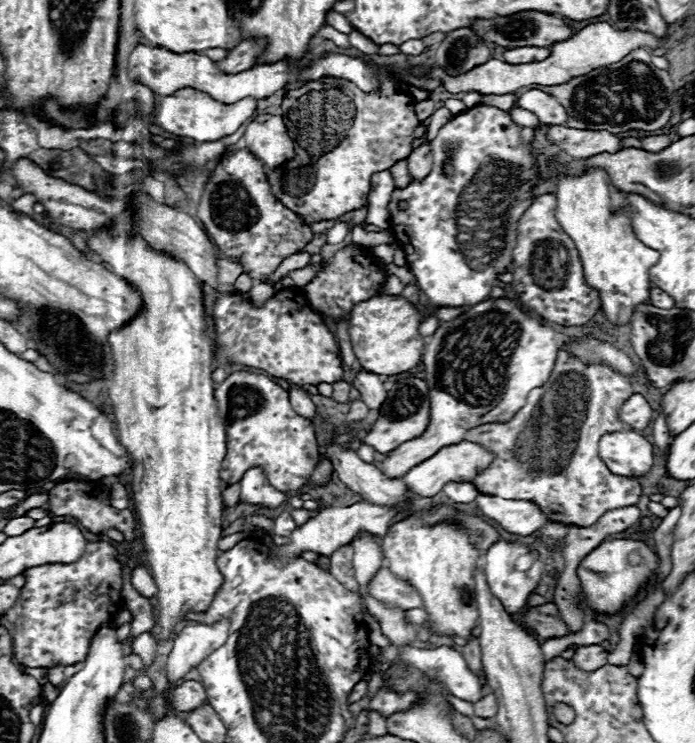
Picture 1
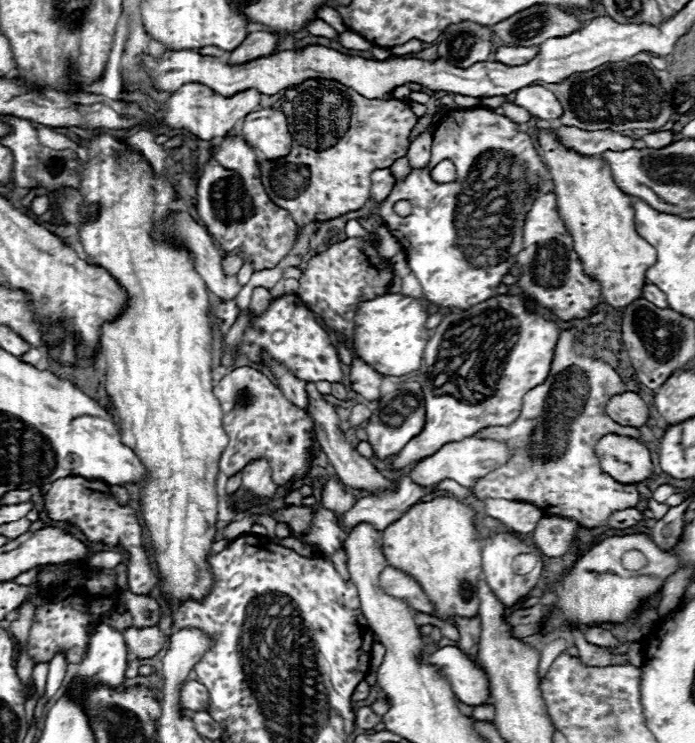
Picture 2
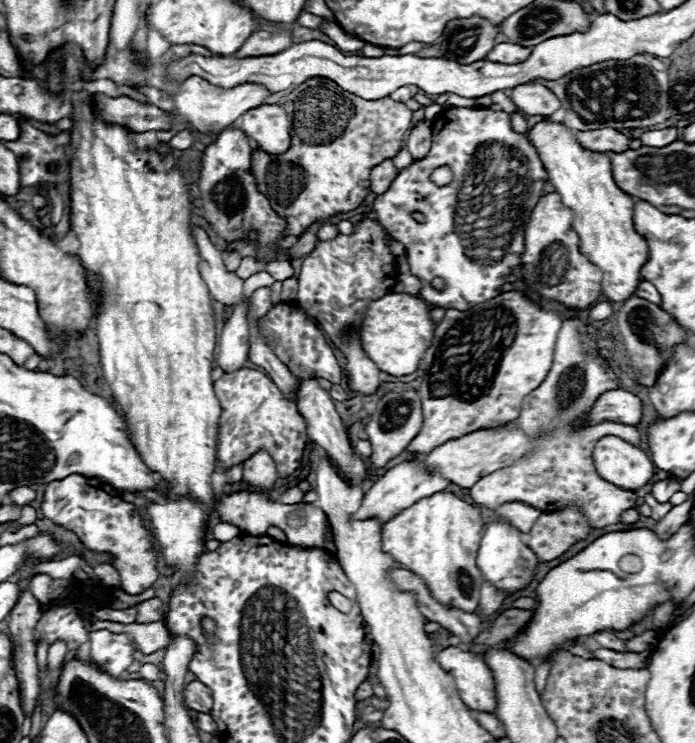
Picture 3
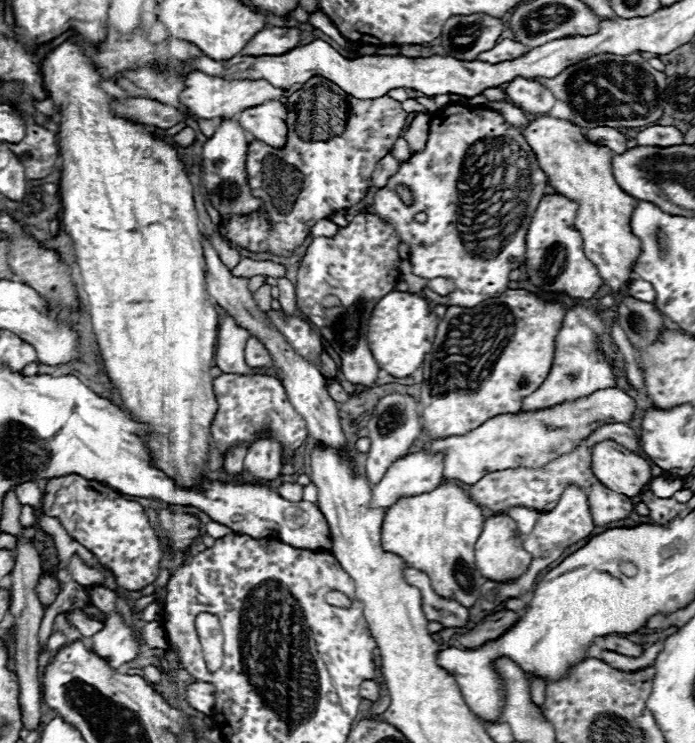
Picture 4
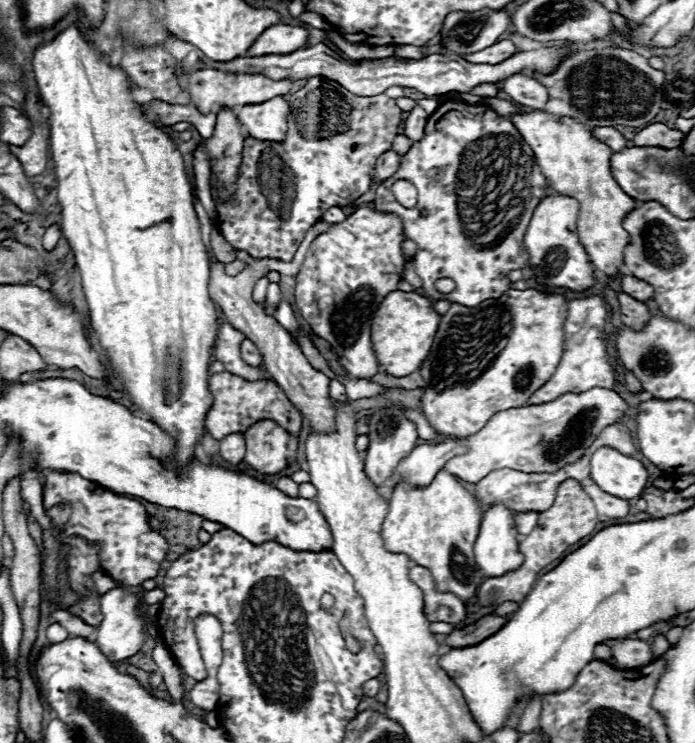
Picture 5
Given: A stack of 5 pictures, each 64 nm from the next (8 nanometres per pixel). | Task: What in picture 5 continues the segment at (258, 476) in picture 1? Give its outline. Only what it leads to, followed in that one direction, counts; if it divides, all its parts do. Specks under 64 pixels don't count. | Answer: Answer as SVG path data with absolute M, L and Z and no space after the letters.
M258 420L244 432L244 460L260 474L276 474L284 470L298 452L296 438L274 420Z

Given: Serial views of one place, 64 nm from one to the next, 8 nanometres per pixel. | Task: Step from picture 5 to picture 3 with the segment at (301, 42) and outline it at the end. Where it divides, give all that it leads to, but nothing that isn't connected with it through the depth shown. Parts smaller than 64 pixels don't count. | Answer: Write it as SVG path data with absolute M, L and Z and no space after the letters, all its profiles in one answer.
M258 30L250 34L250 38L242 44L238 52L234 52L236 58L246 58L246 56L272 56L282 50L286 50L292 44L292 34L286 30L280 32L266 32Z

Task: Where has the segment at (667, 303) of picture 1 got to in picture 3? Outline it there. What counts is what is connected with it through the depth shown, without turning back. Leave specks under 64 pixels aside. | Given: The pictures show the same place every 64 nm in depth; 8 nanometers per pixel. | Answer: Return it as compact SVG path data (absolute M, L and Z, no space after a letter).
M642 280L642 282L636 286L634 296L644 298L644 300L648 300L648 302L652 302L652 304L660 304L660 294L658 294L658 290L654 288L654 284L650 284L650 282L646 282L646 280Z

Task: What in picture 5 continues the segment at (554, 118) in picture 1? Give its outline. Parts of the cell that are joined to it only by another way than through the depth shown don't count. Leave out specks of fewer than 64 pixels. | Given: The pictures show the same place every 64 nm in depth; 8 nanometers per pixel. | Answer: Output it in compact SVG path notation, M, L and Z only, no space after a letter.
M522 72L502 80L502 92L506 92L514 102L536 110L542 110L548 100L548 90L536 78Z

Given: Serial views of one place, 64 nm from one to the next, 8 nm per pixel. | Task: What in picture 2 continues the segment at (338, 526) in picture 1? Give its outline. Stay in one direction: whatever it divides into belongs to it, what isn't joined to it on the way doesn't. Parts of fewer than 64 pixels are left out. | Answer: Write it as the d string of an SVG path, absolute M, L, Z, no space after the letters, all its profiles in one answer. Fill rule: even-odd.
M400 474L396 478L396 492L382 492L382 494L368 494L360 498L350 512L344 514L342 522L352 528L358 522L370 522L376 530L384 530L390 522L398 520L410 506L420 502L428 496L428 488L412 482L408 474ZM320 508L316 512L316 520L314 520L312 532L302 542L308 542L308 544L316 546L322 554L330 556L330 554L334 554L342 546L344 538L346 538L346 532L338 528L334 512Z

